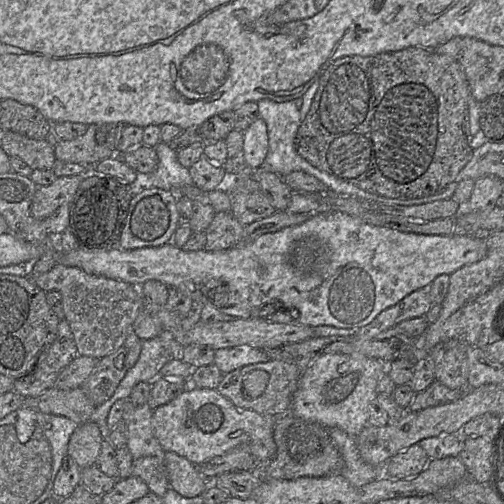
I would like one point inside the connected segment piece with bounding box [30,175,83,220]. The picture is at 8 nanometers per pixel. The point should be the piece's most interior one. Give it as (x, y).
(47, 199)

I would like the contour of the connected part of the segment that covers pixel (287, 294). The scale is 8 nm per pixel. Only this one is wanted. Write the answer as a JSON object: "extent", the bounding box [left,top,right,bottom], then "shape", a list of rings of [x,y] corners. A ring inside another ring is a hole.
{"extent":[57,211,487,330],"shape":[[[327,211],[313,214],[302,224],[264,234],[245,246],[234,246],[227,250],[185,251],[171,243],[134,250],[123,250],[117,246],[98,249],[77,247],[68,253],[57,253],[57,263],[137,287],[146,281],[156,280],[181,290],[192,300],[201,301],[204,305],[212,304],[226,317],[263,318],[267,322],[280,324],[309,327],[328,325],[358,330],[408,294],[428,288],[438,275],[450,276],[459,268],[481,260],[487,252],[486,236],[401,232],[369,224],[358,216],[344,212]],[[213,288],[216,292],[223,292],[223,295],[214,297],[210,293]]]}

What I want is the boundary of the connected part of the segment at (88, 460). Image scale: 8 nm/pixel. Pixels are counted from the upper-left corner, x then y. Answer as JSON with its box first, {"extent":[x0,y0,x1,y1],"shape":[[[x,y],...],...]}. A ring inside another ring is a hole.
{"extent":[67,421,103,469],"shape":[[[91,421],[79,424],[72,433],[67,455],[84,469],[96,465],[103,438],[99,426]]]}

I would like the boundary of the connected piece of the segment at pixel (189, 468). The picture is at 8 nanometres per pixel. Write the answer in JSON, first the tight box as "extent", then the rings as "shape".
{"extent":[164,452,212,497],"shape":[[[164,452],[164,466],[169,488],[174,489],[183,497],[200,496],[212,483],[200,474],[197,465],[174,452]]]}

